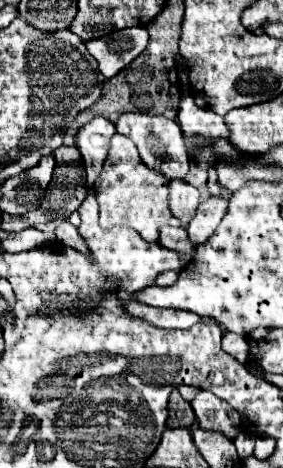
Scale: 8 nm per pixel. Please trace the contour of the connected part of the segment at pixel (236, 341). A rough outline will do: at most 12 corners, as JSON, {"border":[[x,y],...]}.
{"border":[[224,332],[222,348],[248,362],[244,336]]}

